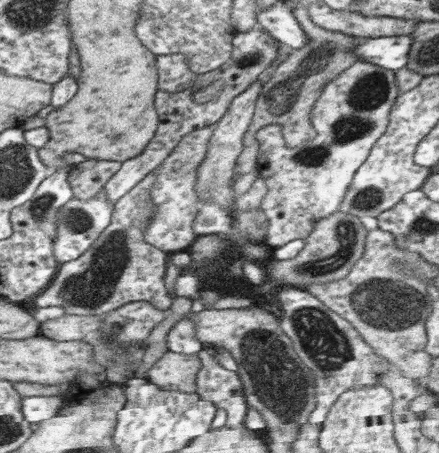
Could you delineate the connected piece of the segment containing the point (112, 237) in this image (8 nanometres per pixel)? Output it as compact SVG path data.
M165 164L117 202L113 224L85 256L61 264L61 272L53 284L35 300L37 308L65 308L69 316L107 316L133 302L149 302L159 310L171 308L173 298L169 294L169 282L173 272L169 268L169 252L163 252L145 240L149 216L155 212L153 188L159 182L163 166Z

